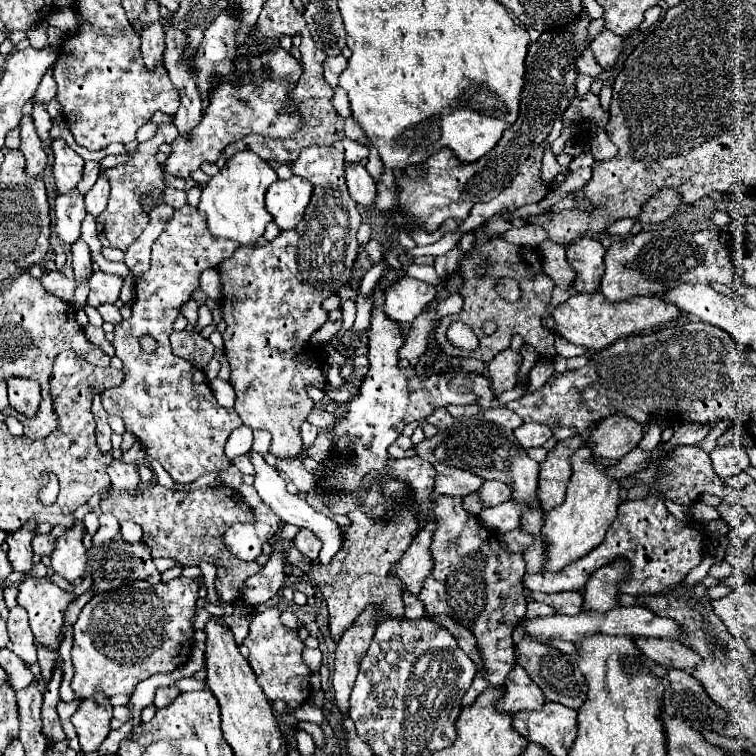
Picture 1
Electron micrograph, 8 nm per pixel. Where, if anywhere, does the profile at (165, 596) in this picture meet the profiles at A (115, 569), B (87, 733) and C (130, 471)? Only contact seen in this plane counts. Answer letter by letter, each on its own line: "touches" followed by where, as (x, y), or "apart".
A: touches (129, 582)
B: touches (95, 691)
C: apart

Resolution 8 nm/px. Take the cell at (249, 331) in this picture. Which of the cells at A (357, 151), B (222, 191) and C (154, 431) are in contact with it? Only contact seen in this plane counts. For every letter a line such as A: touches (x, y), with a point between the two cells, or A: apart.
A: touches (340, 151)
B: touches (247, 246)
C: touches (228, 256)

